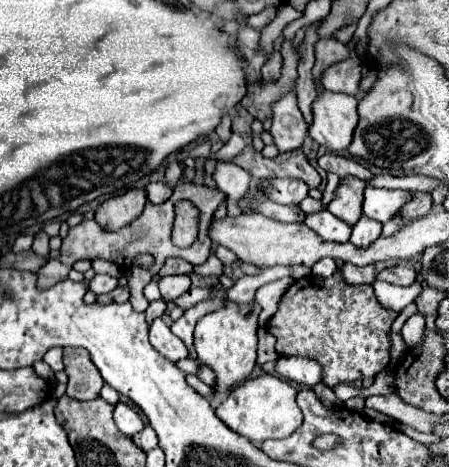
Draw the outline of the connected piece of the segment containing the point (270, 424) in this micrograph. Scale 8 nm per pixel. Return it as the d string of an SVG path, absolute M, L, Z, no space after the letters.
M263 374L241 382L231 390L225 402L217 406L217 416L237 434L249 438L253 444L261 444L267 438L287 438L299 428L303 414L295 402L297 390L273 374Z

